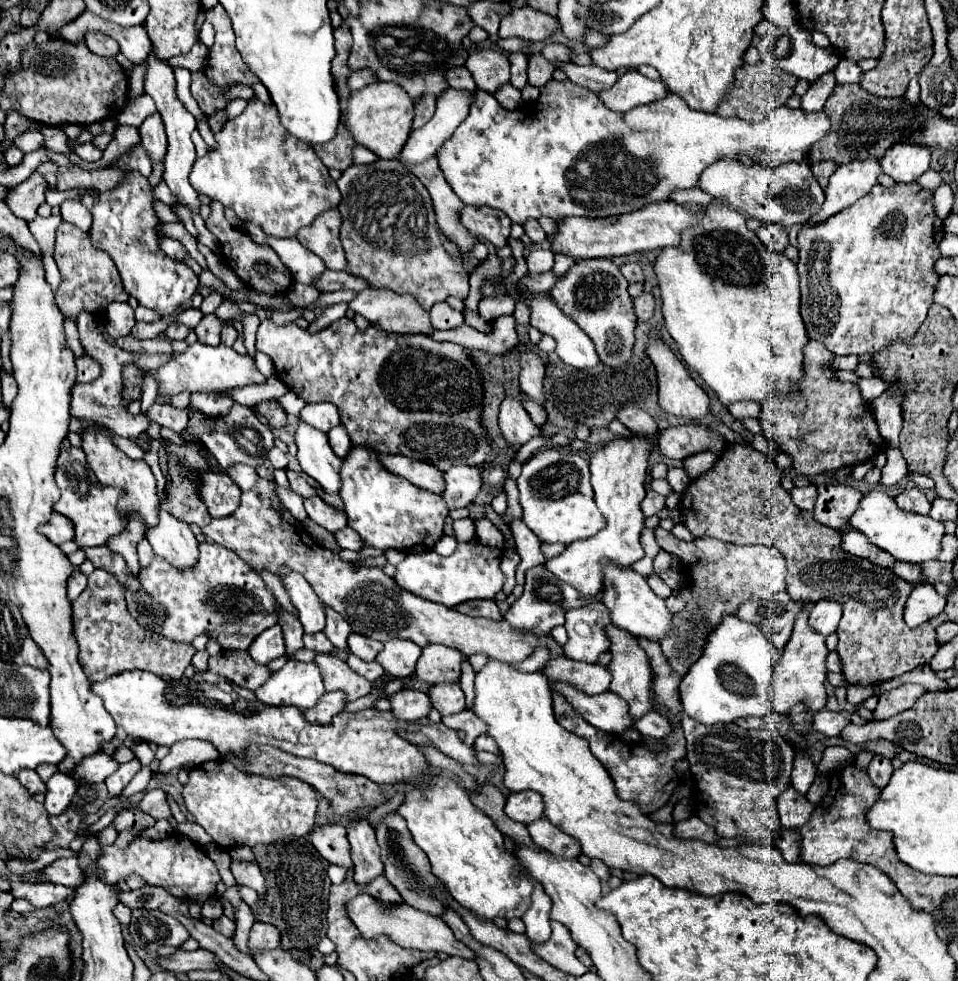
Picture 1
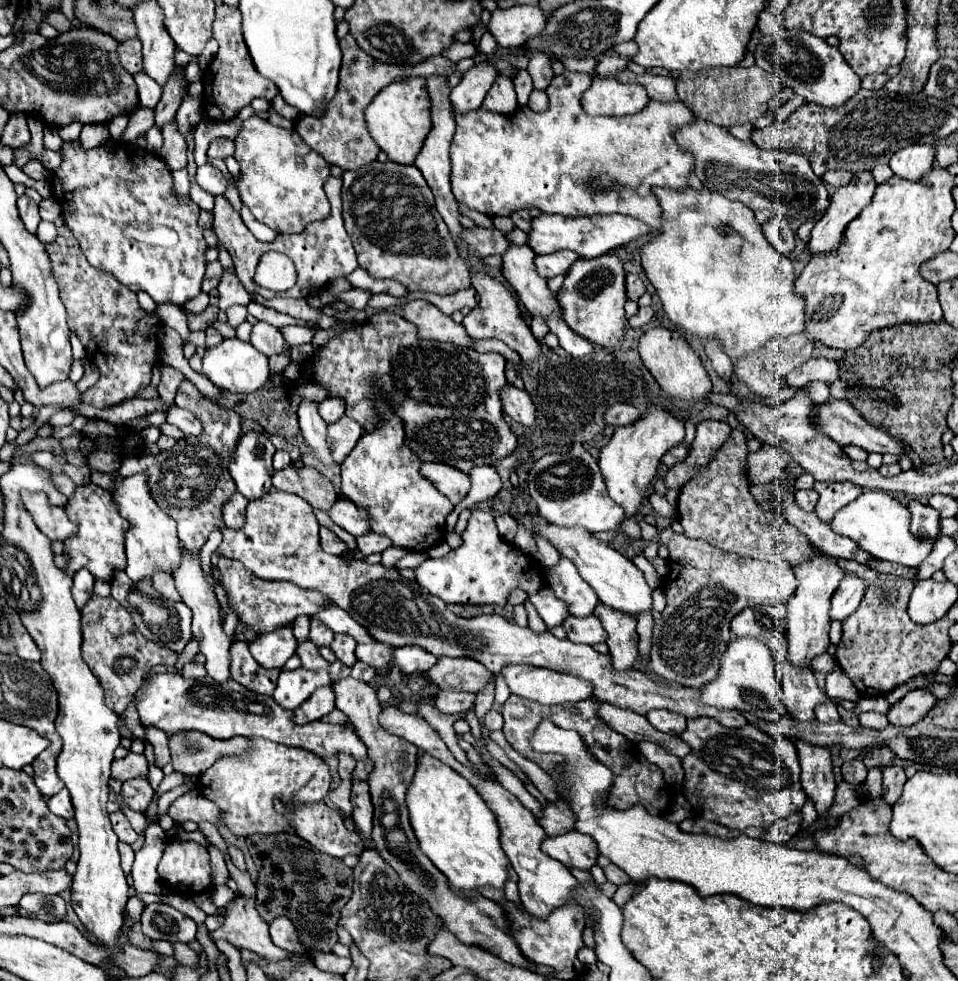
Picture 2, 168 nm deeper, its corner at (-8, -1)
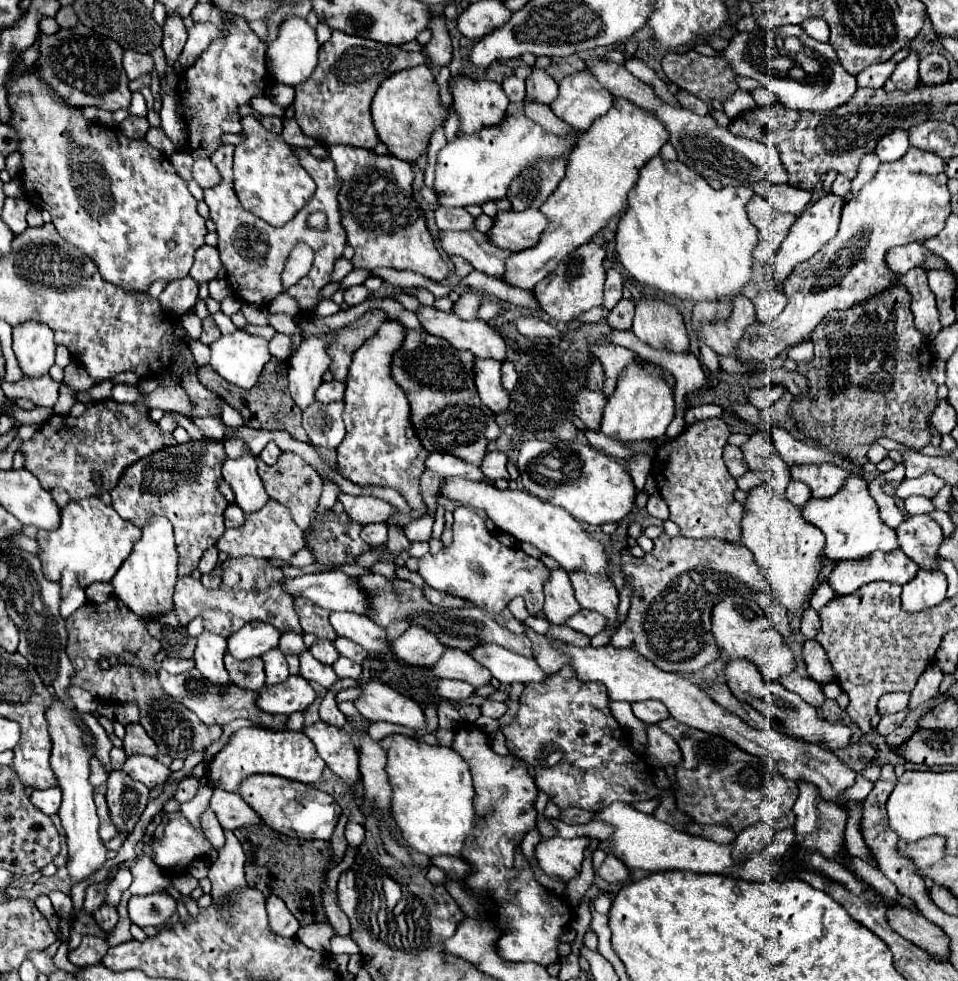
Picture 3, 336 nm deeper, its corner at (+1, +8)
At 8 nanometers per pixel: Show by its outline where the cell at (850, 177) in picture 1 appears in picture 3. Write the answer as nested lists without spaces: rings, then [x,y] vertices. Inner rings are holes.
[[[822,196],[820,200],[816,200],[810,208],[806,208],[798,218],[796,222],[792,224],[788,236],[784,238],[784,242],[780,244],[780,250],[776,254],[776,260],[772,264],[772,278],[774,282],[780,286],[788,274],[794,270],[794,266],[798,262],[804,262],[808,260],[810,256],[814,256],[826,242],[830,242],[836,232],[838,232],[838,224],[840,224],[840,212],[842,212],[842,206],[844,206],[844,200],[838,198],[838,196]]]

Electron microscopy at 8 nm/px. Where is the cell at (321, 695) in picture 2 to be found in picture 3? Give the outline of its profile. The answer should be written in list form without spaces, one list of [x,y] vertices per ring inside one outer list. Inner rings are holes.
[[[290,676],[284,684],[264,686],[258,694],[258,708],[270,714],[292,714],[306,710],[316,698],[314,688],[302,676]]]

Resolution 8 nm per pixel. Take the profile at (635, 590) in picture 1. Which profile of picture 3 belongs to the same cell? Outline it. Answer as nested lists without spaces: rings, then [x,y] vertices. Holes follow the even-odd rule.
[[[448,478],[440,486],[440,496],[446,496],[450,500],[458,500],[462,504],[468,504],[472,508],[486,510],[486,514],[494,520],[494,524],[514,536],[516,540],[530,542],[540,552],[552,556],[566,572],[572,570],[586,570],[588,574],[596,574],[600,578],[612,578],[612,564],[608,562],[608,554],[598,538],[594,538],[590,532],[582,528],[582,524],[570,516],[566,510],[558,506],[550,506],[548,502],[542,502],[534,498],[528,492],[522,490],[498,490],[488,482],[470,482],[462,478]]]

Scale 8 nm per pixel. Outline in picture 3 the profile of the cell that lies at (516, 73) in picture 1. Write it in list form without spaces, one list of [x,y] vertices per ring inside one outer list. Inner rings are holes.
[[[510,76],[510,78],[506,78],[502,82],[502,88],[504,88],[504,92],[506,92],[510,102],[514,102],[514,104],[524,102],[524,98],[526,98],[526,84],[524,84],[524,80],[520,80],[516,76]]]

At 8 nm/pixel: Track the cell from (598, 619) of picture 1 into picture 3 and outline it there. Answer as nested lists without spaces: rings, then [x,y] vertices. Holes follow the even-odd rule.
[[[580,610],[578,614],[574,614],[572,618],[566,620],[566,626],[570,626],[572,630],[578,630],[586,636],[596,636],[598,632],[604,630],[606,620],[604,616],[600,616],[598,612],[590,612],[590,610]]]

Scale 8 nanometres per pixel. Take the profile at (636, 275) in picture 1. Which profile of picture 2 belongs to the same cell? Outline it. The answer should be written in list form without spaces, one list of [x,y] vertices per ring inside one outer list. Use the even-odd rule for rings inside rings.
[[[629,273],[627,275],[627,299],[629,301],[637,301],[641,295],[645,293],[645,285],[643,285],[643,279]]]

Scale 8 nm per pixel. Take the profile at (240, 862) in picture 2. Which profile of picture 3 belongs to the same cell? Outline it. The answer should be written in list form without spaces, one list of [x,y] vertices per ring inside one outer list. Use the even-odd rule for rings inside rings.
[[[206,810],[202,814],[202,830],[204,830],[204,836],[208,838],[208,842],[212,844],[212,848],[220,850],[224,846],[224,830],[212,810]]]

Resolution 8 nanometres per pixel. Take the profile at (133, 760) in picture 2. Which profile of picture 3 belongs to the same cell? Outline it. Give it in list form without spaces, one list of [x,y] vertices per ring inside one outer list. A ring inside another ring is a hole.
[[[126,756],[126,762],[122,764],[122,770],[132,776],[134,780],[140,780],[142,784],[146,784],[148,788],[164,782],[170,774],[170,768],[160,764],[156,758],[150,756]]]

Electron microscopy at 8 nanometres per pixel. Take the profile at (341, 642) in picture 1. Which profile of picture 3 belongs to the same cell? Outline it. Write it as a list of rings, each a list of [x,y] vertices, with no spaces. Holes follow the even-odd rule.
[[[316,638],[316,642],[312,644],[310,652],[312,652],[314,658],[318,658],[324,664],[334,664],[340,658],[338,650],[334,648],[334,642],[332,640],[324,640],[324,638]]]

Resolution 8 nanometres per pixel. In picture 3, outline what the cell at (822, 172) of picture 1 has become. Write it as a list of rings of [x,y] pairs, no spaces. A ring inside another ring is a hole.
[[[836,176],[836,180],[832,182],[832,192],[838,196],[848,196],[850,194],[850,180],[846,176]]]

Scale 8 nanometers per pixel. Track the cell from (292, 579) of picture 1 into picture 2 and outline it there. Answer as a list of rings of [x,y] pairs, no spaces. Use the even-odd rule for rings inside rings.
[[[327,605],[323,611],[317,615],[333,633],[347,633],[351,635],[357,643],[373,643],[375,639],[369,635],[365,627],[361,627],[347,611],[343,611],[337,605]]]

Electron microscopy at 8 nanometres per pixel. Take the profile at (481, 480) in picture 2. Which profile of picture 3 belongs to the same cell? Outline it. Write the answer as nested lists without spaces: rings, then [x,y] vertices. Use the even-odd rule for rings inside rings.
[[[488,452],[486,458],[482,460],[480,464],[480,470],[484,474],[484,480],[486,482],[494,482],[494,480],[500,480],[500,478],[510,478],[508,476],[508,470],[506,470],[506,454],[502,452]]]

